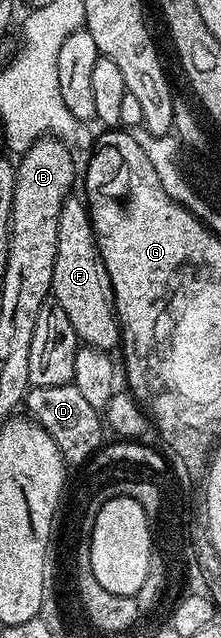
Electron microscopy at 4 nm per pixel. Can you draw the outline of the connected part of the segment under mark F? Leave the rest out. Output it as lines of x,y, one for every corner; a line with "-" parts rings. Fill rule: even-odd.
75,198
65,200
63,202
63,208
60,210
59,229
57,231
57,241
59,245
56,248
55,270
52,273
50,291
52,293
53,303
64,306
64,314
68,314
68,322
72,322
72,330
76,330
79,341
87,348
98,348
101,352
110,352
111,350
117,349
120,344
120,325
118,323
118,314
114,310
114,292
110,288
110,275
106,272
102,255
98,249
98,243
94,237
94,224
90,221
90,209
81,199
78,200
75,200

